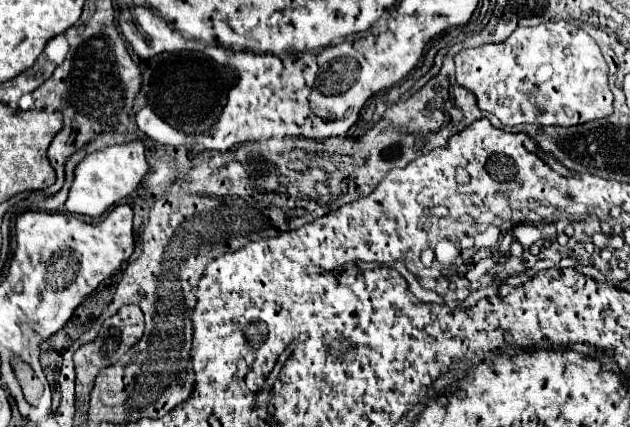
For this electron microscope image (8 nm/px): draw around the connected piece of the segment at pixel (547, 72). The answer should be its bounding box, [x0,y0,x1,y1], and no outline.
[455,21,613,125]

